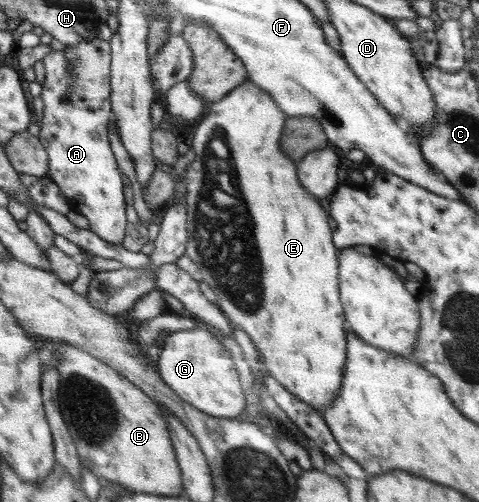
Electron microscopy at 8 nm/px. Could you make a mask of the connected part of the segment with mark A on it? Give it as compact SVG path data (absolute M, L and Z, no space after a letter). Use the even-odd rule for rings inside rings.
M85 38L79 44L67 45L62 51L51 51L44 58L45 80L41 97L44 103L40 134L38 140L48 154L48 172L46 176L58 185L60 193L66 197L71 210L88 219L89 229L102 240L112 244L122 244L126 232L126 201L124 199L124 182L116 166L114 154L108 142L108 122L110 122L110 101L112 90L110 84L110 45L95 38Z

